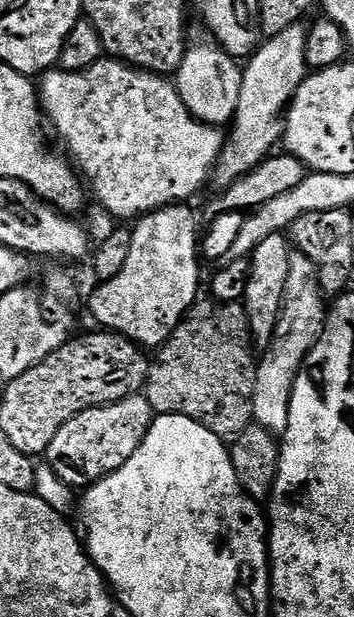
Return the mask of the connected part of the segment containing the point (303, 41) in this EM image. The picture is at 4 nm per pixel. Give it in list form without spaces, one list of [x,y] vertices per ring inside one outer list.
[[[304,22],[283,29],[283,33],[268,36],[249,56],[241,73],[237,114],[228,128],[221,156],[213,166],[212,186],[217,186],[217,189],[230,187],[270,158],[274,150],[272,147],[282,142],[283,116],[289,109],[289,102],[295,97],[309,70],[307,27]]]

